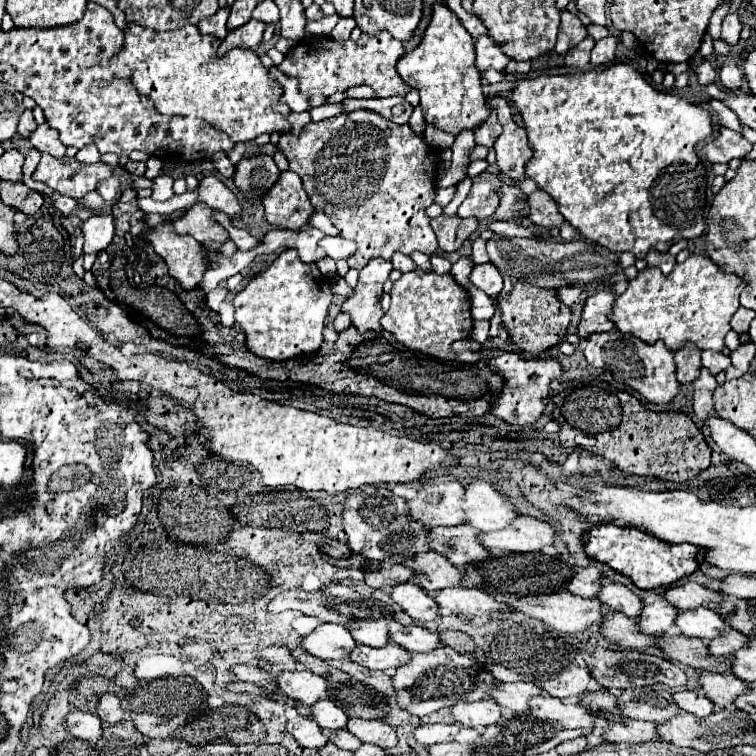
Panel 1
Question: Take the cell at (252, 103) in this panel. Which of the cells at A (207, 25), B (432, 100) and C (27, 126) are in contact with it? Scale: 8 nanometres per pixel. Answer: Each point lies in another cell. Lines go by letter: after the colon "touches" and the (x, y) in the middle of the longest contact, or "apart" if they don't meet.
A: touches (206, 34)
B: apart
C: apart

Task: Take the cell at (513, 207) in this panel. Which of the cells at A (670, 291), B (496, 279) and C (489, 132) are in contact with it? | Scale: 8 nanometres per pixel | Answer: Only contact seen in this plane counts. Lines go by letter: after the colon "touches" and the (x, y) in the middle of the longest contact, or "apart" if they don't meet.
A: apart
B: apart
C: apart

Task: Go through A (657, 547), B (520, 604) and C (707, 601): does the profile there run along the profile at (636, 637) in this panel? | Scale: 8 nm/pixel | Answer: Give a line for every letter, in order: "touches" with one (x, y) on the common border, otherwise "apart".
A: apart
B: touches (603, 621)
C: apart

